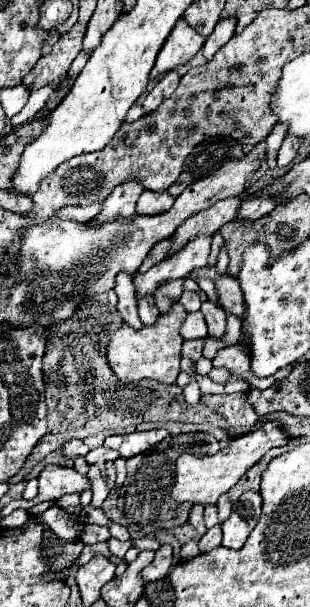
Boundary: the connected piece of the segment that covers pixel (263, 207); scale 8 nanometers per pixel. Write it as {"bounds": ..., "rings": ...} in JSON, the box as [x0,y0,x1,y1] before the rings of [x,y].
{"bounds":[237,197,277,221],"rings":[[[253,197],[253,201],[243,201],[239,205],[237,219],[239,221],[255,221],[255,219],[271,213],[271,209],[275,205],[277,205],[277,201],[273,201],[273,197],[269,201],[257,201],[257,197]]]}

